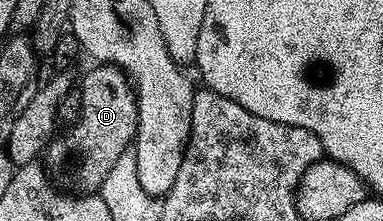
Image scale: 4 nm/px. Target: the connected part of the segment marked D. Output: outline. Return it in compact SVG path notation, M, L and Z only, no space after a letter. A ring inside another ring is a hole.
M95 65L92 68L92 71L84 77L83 87L81 86L79 91L81 97L79 117L70 124L68 131L71 132L67 136L63 136L62 133L56 134L45 148L45 160L47 159L45 167L50 178L60 188L71 193L95 193L100 190L106 174L117 164L117 159L127 153L134 144L135 130L139 124L135 88L132 87L127 74L110 65Z

